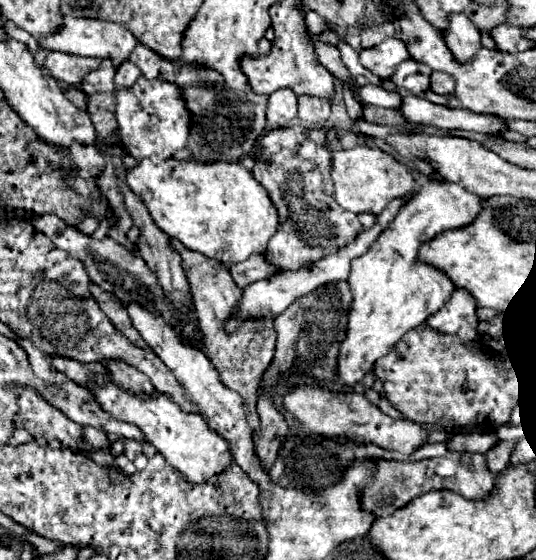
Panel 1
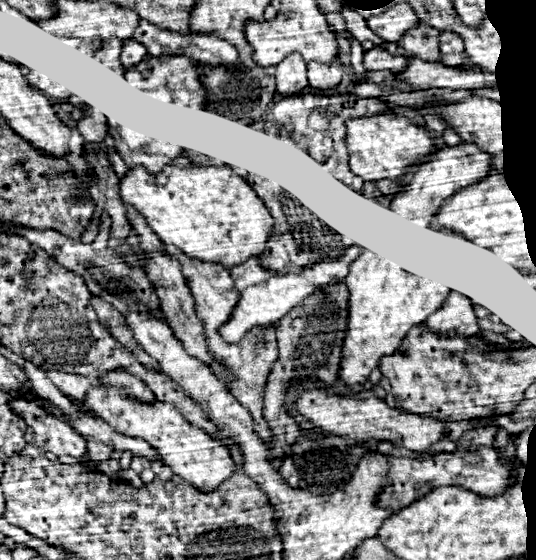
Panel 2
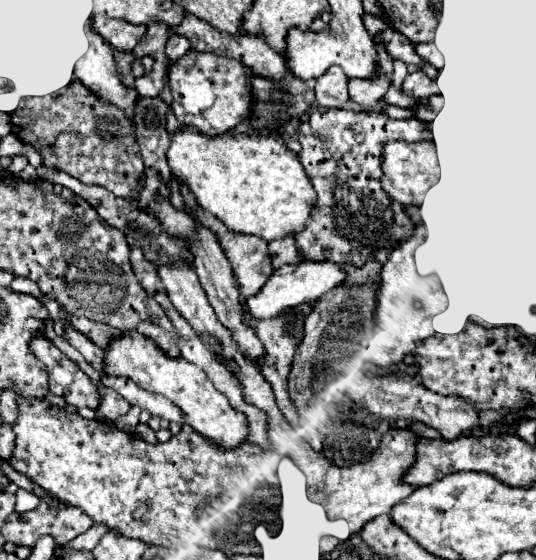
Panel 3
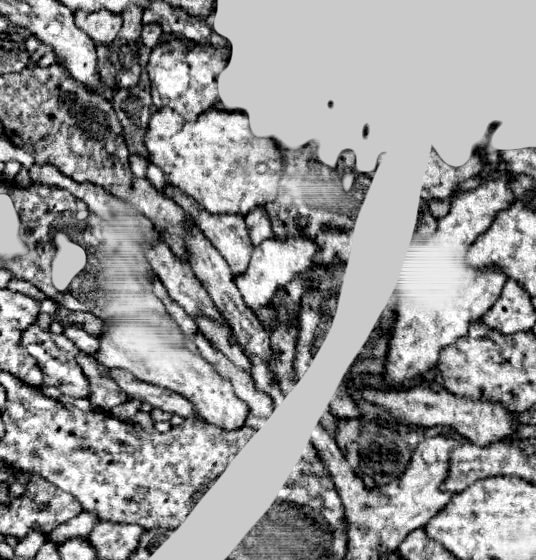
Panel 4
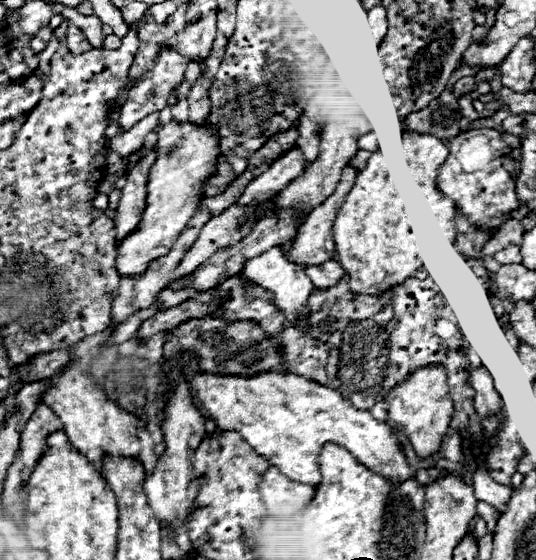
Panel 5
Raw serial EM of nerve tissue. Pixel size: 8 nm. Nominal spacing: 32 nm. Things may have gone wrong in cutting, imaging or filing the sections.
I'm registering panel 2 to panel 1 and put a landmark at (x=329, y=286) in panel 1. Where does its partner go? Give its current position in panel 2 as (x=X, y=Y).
(x=330, y=285)

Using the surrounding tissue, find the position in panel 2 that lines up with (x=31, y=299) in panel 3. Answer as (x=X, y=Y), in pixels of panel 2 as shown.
(x=0, y=358)

